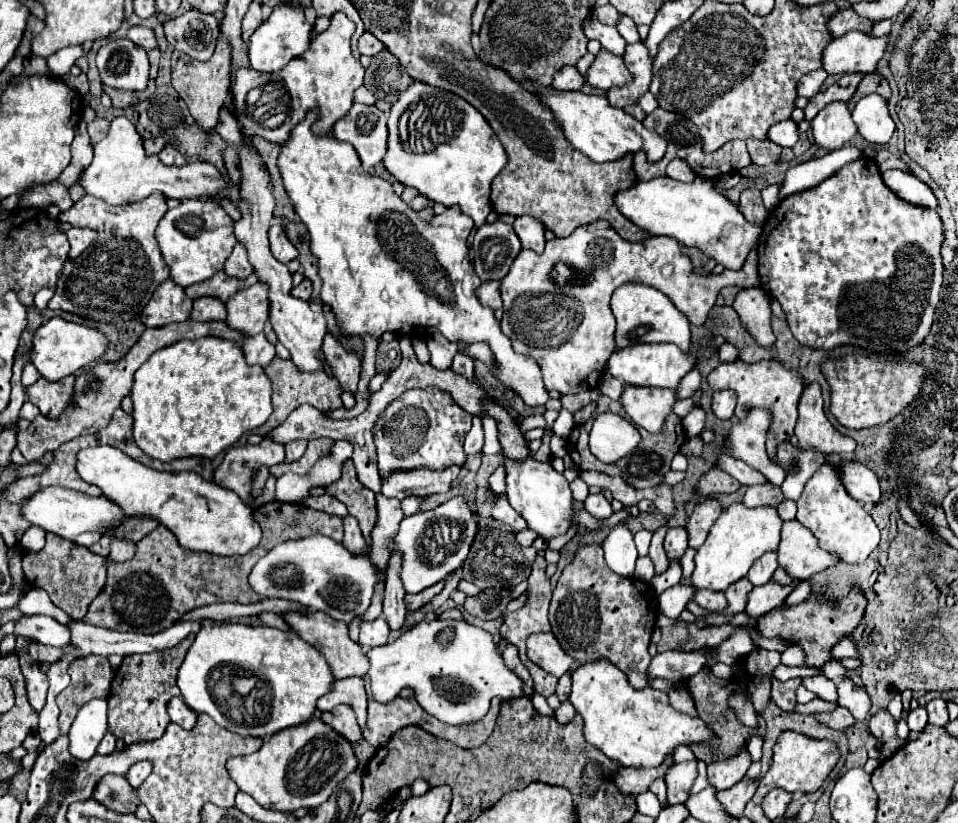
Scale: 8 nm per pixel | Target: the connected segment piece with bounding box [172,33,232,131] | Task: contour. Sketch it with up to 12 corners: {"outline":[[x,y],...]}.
{"outline":[[232,45],[202,63],[172,53],[172,85],[202,129],[230,97]]}

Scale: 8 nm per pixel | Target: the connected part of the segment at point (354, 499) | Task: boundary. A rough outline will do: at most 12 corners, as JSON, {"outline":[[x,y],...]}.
{"outline":[[354,463],[326,493],[342,501],[358,519],[364,539],[370,543],[378,519],[376,499],[356,477]]}

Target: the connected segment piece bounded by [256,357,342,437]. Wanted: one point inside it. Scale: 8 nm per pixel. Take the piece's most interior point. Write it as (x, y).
(292, 388)

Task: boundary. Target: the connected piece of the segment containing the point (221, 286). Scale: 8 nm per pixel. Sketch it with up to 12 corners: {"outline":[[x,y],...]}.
{"outline":[[220,271],[186,287],[192,299],[212,295],[228,301],[240,289],[236,277]]}

